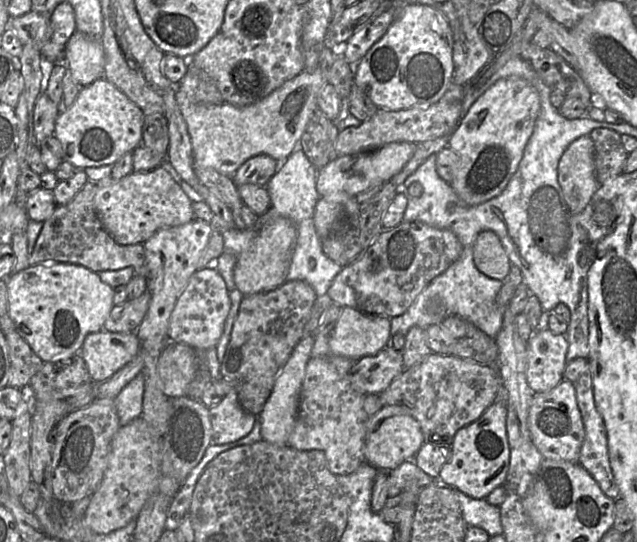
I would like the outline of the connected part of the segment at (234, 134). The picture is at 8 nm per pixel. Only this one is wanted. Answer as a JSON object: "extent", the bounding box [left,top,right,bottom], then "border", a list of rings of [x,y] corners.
{"extent":[175,67,328,176],"border":[[[317,67],[311,72],[301,72],[296,77],[287,80],[268,96],[247,106],[191,102],[186,93],[177,87],[175,99],[187,124],[194,163],[200,167],[213,168],[224,175],[232,176],[246,160],[259,154],[266,154],[279,163],[283,162],[299,146],[299,141],[310,118],[318,109],[317,96],[325,84],[328,83]]]}

